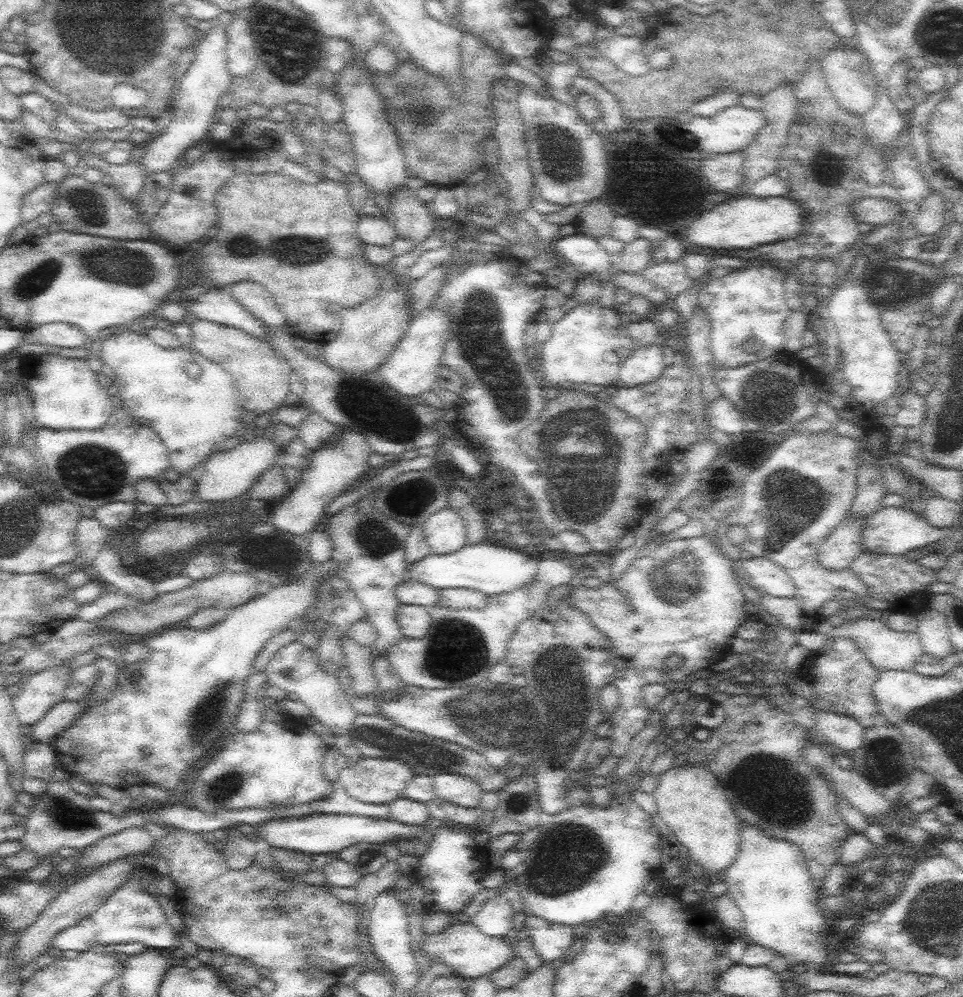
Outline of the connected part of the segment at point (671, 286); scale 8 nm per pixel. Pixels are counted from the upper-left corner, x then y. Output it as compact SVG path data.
M686 258L652 264L642 271L643 277L667 290L669 299L676 303L678 294L698 284L699 279L690 278Z

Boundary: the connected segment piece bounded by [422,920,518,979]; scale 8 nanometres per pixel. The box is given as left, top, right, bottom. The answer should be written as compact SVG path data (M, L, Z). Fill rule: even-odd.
M471 920L458 921L442 930L440 934L423 934L423 950L431 961L438 959L455 970L455 973L468 978L480 978L508 964L518 954L504 938L494 938L483 934Z

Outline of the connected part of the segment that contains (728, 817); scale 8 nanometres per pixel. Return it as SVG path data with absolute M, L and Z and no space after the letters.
M676 764L659 775L658 785L652 794L668 828L690 850L691 862L700 866L700 872L706 876L712 874L712 878L707 880L723 879L740 852L740 822L714 771L702 765Z

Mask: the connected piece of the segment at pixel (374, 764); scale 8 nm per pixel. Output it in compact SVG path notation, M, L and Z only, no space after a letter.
M363 758L352 766L346 765L340 771L339 781L346 792L360 802L390 804L405 797L403 792L414 777L414 769L398 758Z

